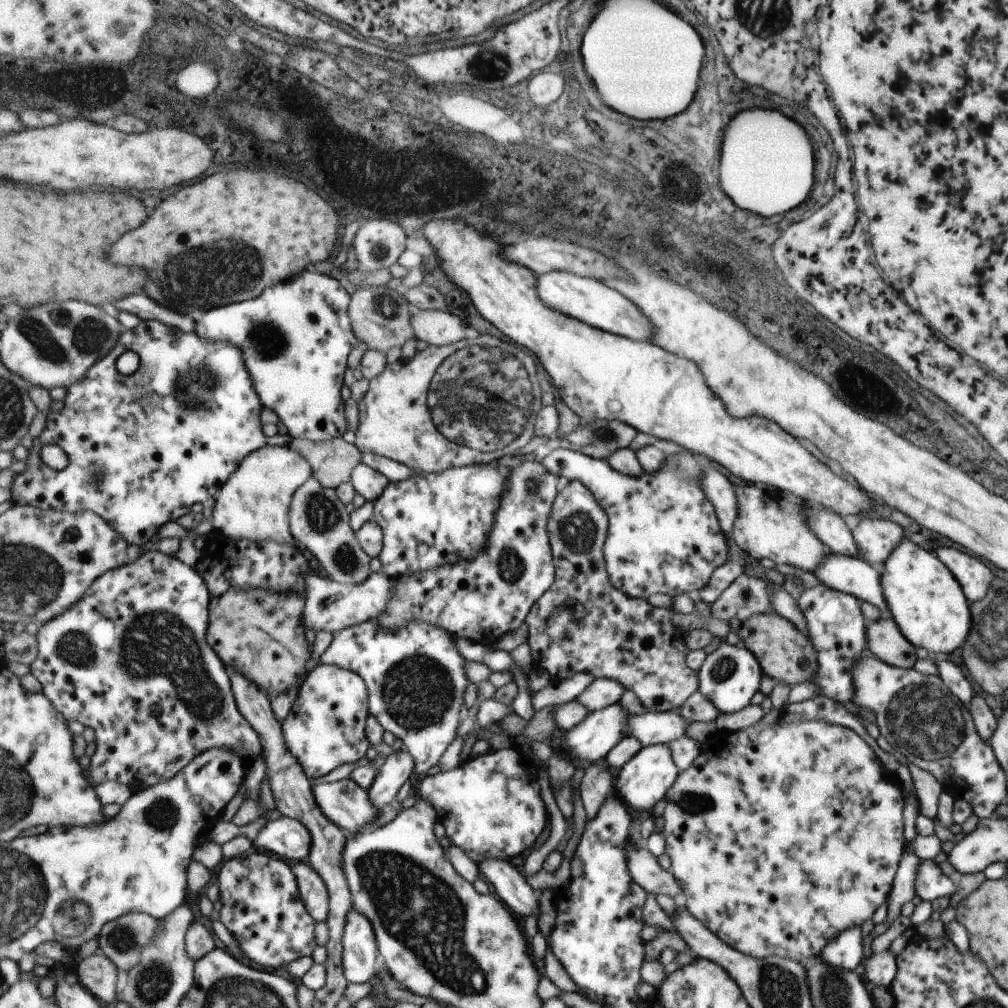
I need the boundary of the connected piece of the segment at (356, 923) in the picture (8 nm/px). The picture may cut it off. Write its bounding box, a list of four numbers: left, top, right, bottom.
[344,907,380,982]

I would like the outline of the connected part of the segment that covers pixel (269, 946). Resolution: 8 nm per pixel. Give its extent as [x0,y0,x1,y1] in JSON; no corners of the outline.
[219,851,318,968]

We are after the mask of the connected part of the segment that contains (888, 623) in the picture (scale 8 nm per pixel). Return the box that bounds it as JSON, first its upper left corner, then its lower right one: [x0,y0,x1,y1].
[868,615,918,669]

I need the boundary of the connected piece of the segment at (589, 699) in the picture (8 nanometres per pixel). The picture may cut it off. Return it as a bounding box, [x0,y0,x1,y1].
[575,678,624,713]

